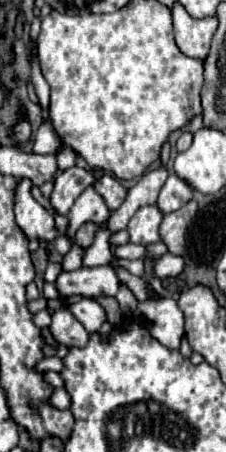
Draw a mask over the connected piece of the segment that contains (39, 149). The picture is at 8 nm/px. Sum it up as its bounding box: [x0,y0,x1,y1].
[32,122,62,154]

